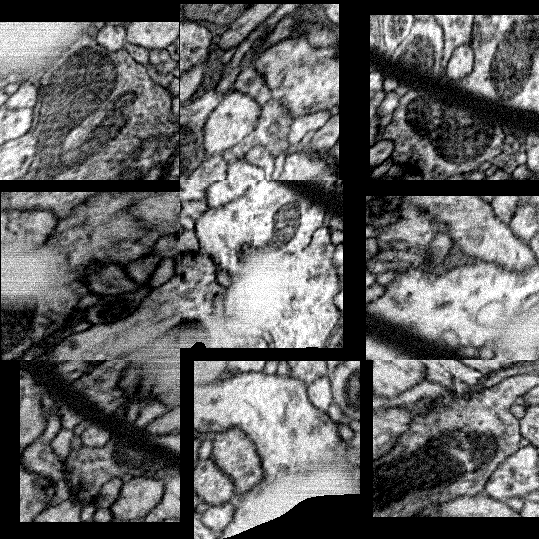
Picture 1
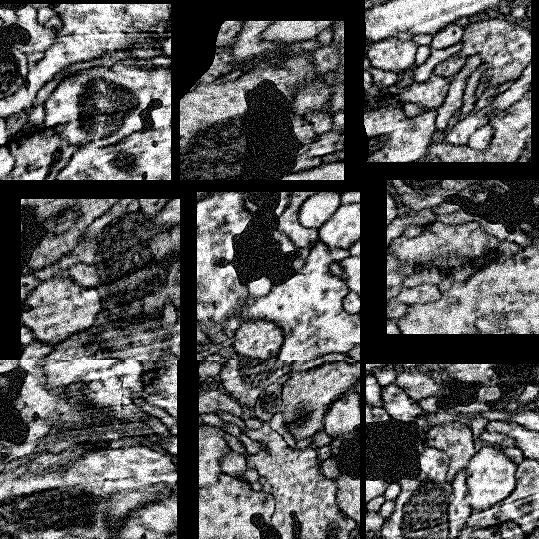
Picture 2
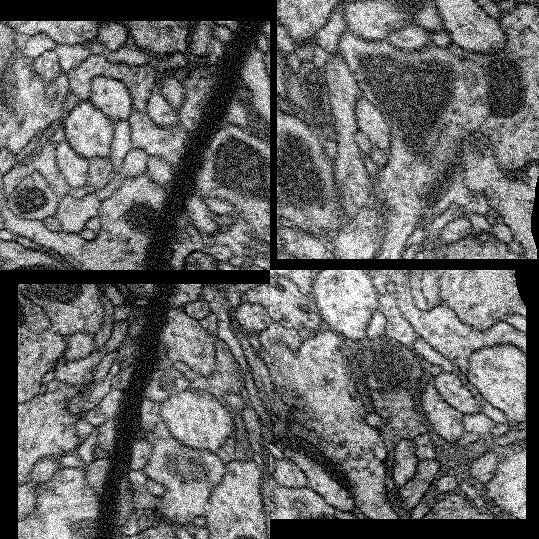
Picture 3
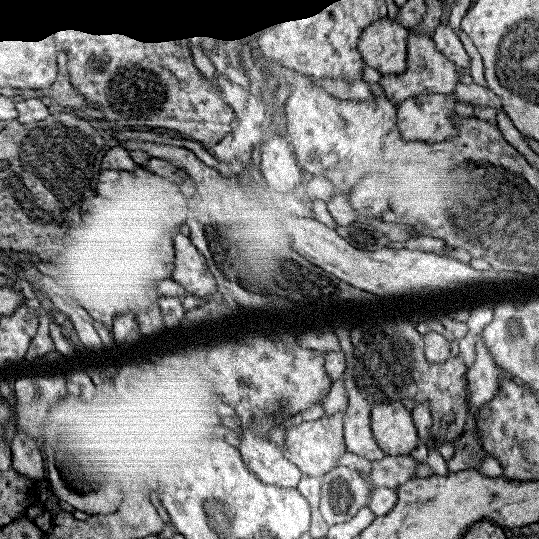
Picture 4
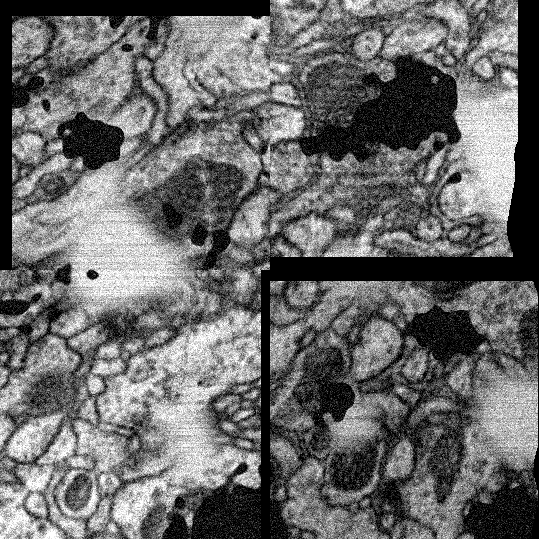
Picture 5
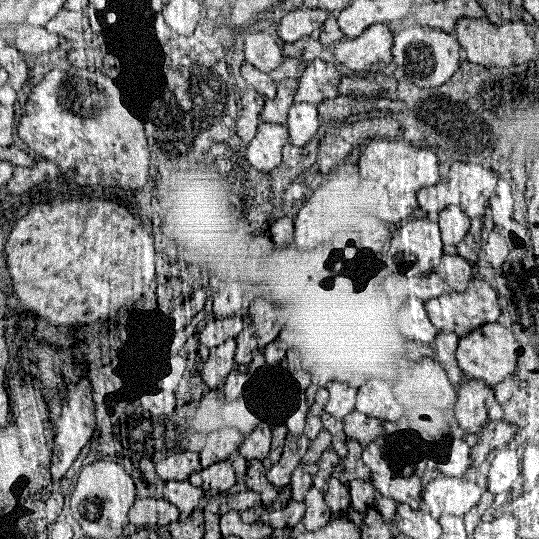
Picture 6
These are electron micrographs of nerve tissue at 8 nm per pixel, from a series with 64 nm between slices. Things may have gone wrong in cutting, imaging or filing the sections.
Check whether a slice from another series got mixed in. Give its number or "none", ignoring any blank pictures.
6

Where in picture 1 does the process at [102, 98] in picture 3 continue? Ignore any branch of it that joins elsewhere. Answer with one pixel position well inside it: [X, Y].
[111, 491]

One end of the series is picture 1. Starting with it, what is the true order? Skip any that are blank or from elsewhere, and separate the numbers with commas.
1, 4, 5, 2, 3

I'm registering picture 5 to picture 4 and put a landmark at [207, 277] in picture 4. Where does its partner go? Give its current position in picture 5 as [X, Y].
[237, 226]

